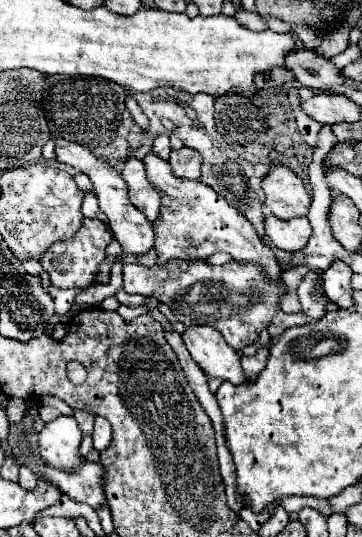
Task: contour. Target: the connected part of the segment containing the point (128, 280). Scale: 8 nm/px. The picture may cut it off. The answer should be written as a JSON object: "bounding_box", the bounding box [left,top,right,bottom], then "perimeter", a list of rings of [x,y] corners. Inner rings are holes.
{"bounding_box":[122,261,286,351],"perimeter":[[[168,261],[168,265],[152,265],[152,267],[146,267],[142,263],[132,263],[132,265],[124,265],[122,269],[122,275],[124,275],[124,291],[126,293],[140,293],[144,297],[154,297],[162,303],[166,303],[176,319],[180,323],[184,323],[186,327],[188,325],[210,325],[214,329],[218,329],[222,333],[222,337],[226,339],[226,343],[240,351],[242,347],[254,343],[260,335],[260,331],[264,327],[268,327],[270,319],[274,317],[274,313],[280,309],[278,303],[280,303],[280,297],[284,295],[286,287],[284,285],[272,285],[272,281],[268,281],[262,273],[260,267],[248,263],[248,265],[242,265],[242,263],[236,263],[236,261],[230,261],[228,265],[208,265],[206,261]]]}

